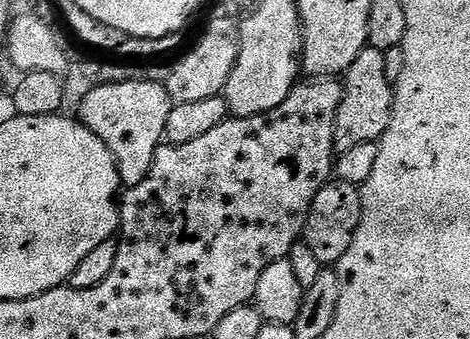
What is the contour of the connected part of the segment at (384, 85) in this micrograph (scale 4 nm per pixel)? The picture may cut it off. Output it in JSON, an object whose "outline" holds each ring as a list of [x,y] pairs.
{"outline":[[[370,47],[363,49],[357,59],[342,74],[343,94],[341,105],[337,107],[335,120],[335,152],[350,151],[360,143],[378,142],[385,135],[391,118],[391,108],[395,102],[393,82],[385,79],[385,52]]]}

